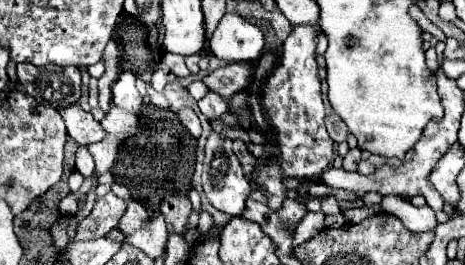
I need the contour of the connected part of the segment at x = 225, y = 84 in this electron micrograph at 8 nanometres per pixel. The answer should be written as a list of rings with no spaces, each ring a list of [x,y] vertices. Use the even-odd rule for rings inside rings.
[[[242,61],[242,63],[230,63],[224,65],[212,73],[208,73],[202,83],[210,89],[216,91],[222,97],[232,97],[234,93],[242,91],[248,87],[250,83],[250,75],[252,75],[252,63]]]

